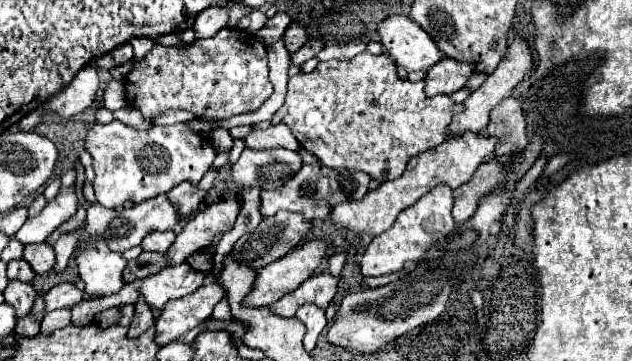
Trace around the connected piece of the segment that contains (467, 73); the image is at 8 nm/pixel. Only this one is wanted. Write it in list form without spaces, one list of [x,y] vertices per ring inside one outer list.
[[[442,58],[426,74],[426,96],[452,94],[466,86],[468,78],[474,74],[476,66],[466,62],[456,62],[452,58]]]

